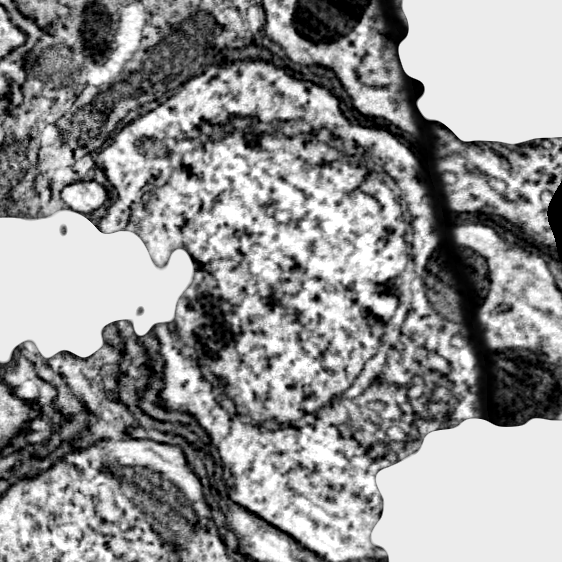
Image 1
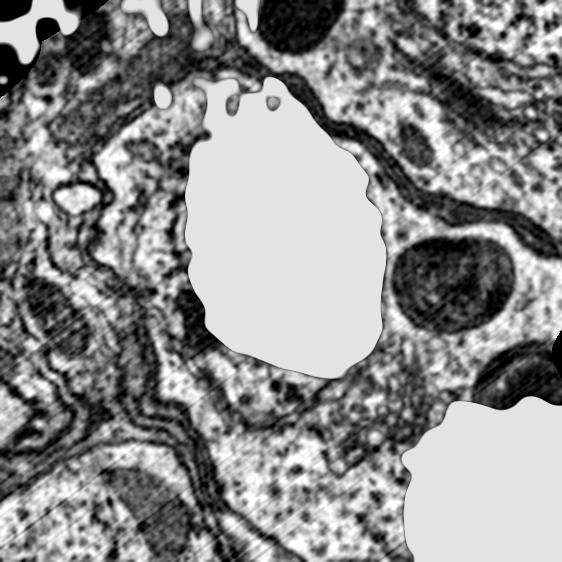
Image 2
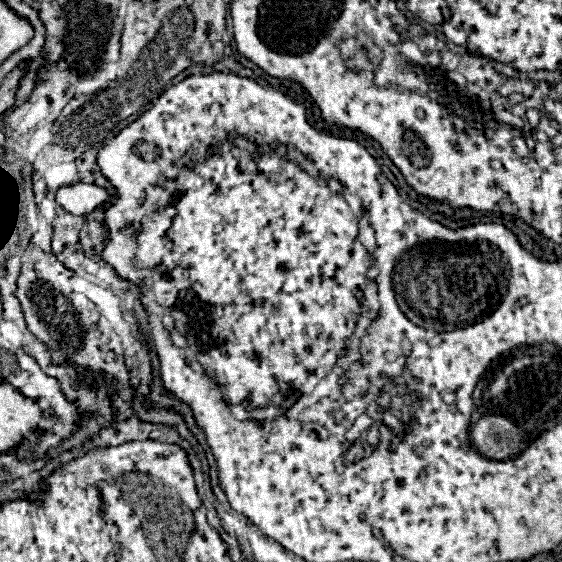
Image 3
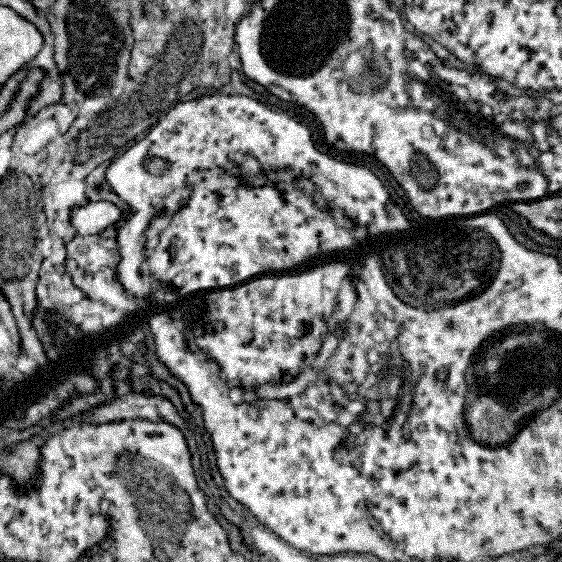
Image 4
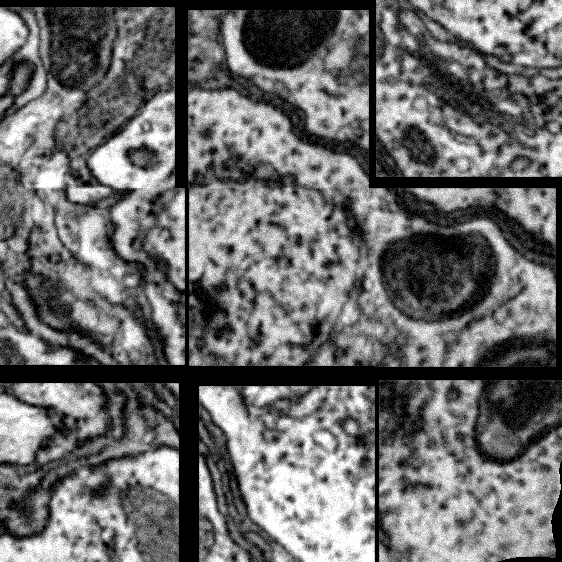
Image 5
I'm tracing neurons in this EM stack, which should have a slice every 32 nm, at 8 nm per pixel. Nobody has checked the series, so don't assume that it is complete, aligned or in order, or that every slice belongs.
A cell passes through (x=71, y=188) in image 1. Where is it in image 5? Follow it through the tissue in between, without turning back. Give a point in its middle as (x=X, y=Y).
(x=86, y=188)

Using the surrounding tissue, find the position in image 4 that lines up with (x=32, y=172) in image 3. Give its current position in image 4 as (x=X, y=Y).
(x=40, y=191)

